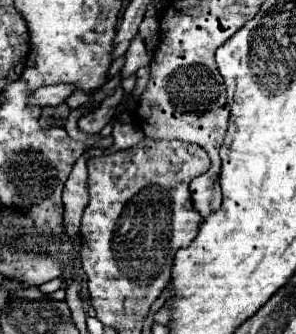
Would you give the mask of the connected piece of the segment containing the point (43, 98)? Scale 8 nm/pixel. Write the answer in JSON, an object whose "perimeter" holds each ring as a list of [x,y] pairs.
{"perimeter":[[[71,83],[45,85],[45,87],[39,87],[39,89],[31,95],[29,103],[31,103],[31,105],[41,105],[41,107],[45,107],[45,105],[59,105],[59,103],[63,103],[73,91],[75,91],[75,85],[71,85]]]}

